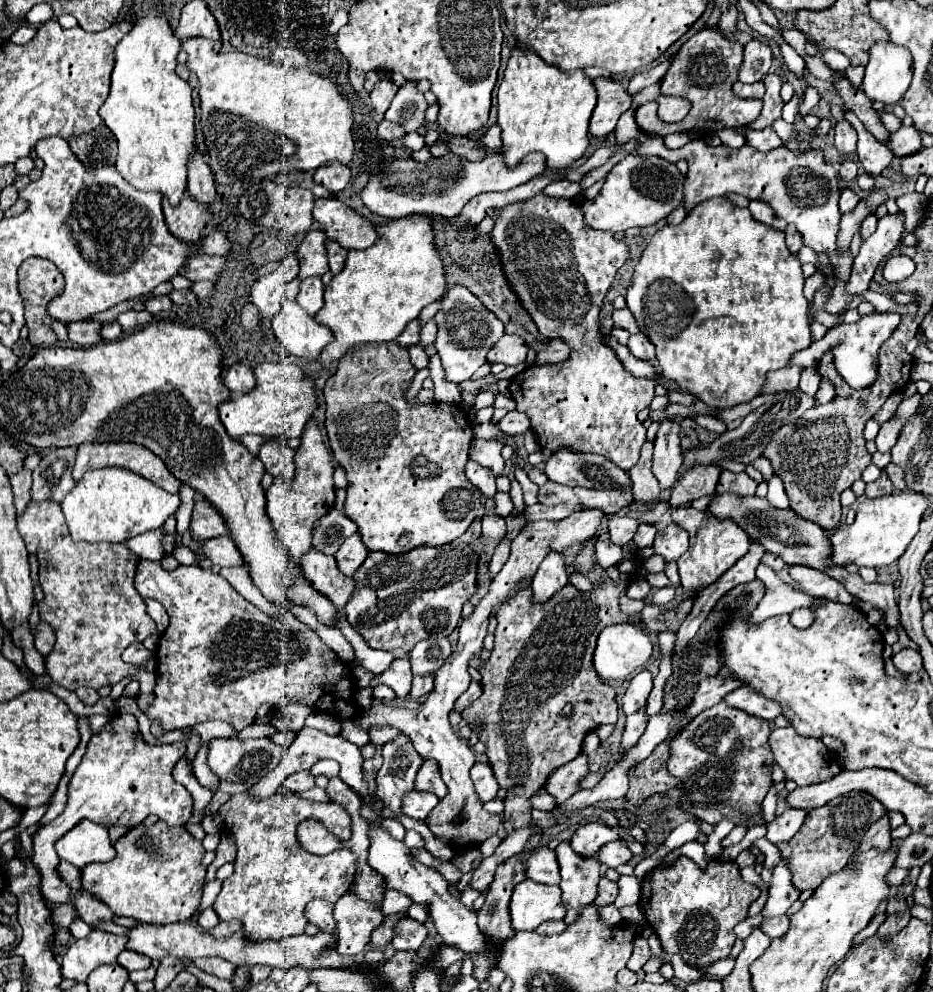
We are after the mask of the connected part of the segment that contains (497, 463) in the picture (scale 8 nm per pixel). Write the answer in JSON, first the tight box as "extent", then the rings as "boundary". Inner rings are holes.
{"extent":[469,438,504,477],"boundary":[[[474,438],[469,451],[469,459],[489,468],[497,477],[504,469],[504,459],[501,450],[504,444],[496,440]]]}

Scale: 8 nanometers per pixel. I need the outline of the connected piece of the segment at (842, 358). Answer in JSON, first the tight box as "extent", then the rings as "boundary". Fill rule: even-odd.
{"extent":[822,313,900,389],"boundary":[[[870,313],[870,315],[862,315],[856,323],[852,325],[838,325],[828,329],[828,333],[822,339],[832,339],[832,355],[834,355],[834,363],[838,373],[844,377],[844,381],[854,387],[854,389],[862,389],[868,387],[876,381],[876,369],[878,369],[878,349],[880,345],[892,335],[892,331],[898,327],[900,323],[900,315],[898,313]]]}

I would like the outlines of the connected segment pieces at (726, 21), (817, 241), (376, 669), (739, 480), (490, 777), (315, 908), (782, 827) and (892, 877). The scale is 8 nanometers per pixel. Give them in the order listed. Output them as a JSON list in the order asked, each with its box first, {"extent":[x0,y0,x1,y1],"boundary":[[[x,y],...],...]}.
[{"extent":[718,9,736,35],"boundary":[[[728,9],[728,11],[722,15],[722,19],[720,19],[718,25],[720,25],[720,29],[724,29],[724,35],[736,31],[736,11],[734,11],[734,9]]]},{"extent":[614,109,852,281],"boundary":[[[628,109],[618,119],[618,125],[614,129],[616,141],[626,143],[630,139],[638,139],[640,147],[634,151],[638,155],[658,155],[666,161],[680,161],[686,159],[690,165],[690,175],[686,175],[684,183],[684,205],[686,211],[696,207],[698,203],[722,197],[726,193],[740,193],[748,199],[760,199],[772,205],[776,215],[784,219],[786,223],[796,225],[796,229],[804,237],[804,245],[814,249],[816,253],[824,251],[828,253],[832,265],[836,267],[838,279],[848,281],[852,257],[850,255],[836,255],[836,233],[838,233],[838,221],[840,221],[840,189],[838,189],[838,177],[832,165],[824,161],[824,153],[820,149],[806,149],[802,153],[794,153],[780,145],[778,149],[772,149],[770,153],[760,153],[754,147],[742,145],[740,149],[732,149],[726,145],[708,145],[702,139],[688,141],[682,149],[668,149],[662,143],[662,137],[646,135],[640,131],[640,127],[634,121],[634,111]]]},{"extent":[338,615,394,675],"boundary":[[[344,615],[338,617],[338,629],[342,629],[342,635],[344,635],[344,637],[348,639],[348,643],[354,647],[354,655],[356,655],[356,659],[360,661],[360,665],[362,665],[366,671],[370,671],[372,675],[382,675],[382,673],[390,667],[394,655],[388,653],[388,651],[370,649],[370,647],[366,645],[366,641],[362,639],[362,635],[358,635],[358,633],[350,627],[350,623],[346,621]]]},{"extent":[716,471,758,497],"boundary":[[[722,471],[716,493],[738,493],[742,497],[748,497],[748,495],[756,493],[756,485],[758,483],[752,477],[748,477],[746,473]]]},{"extent":[470,763,498,801],"boundary":[[[476,763],[470,771],[472,775],[472,781],[474,781],[474,787],[476,787],[476,793],[482,801],[490,801],[496,797],[496,791],[498,791],[498,783],[494,779],[494,773],[490,769],[488,763]]]},{"extent":[306,899,336,933],"boundary":[[[314,899],[306,905],[306,919],[310,923],[314,923],[320,931],[324,933],[332,933],[336,929],[336,921],[332,917],[332,909],[334,905],[322,899]]]},{"extent":[766,809,808,845],"boundary":[[[788,809],[788,811],[784,811],[772,823],[768,823],[768,835],[766,835],[766,839],[770,843],[774,843],[774,845],[790,841],[798,833],[798,829],[802,827],[806,813],[808,811],[800,811],[800,809]]]},{"extent":[886,867,910,887],"boundary":[[[894,867],[894,869],[890,869],[890,873],[888,873],[886,881],[888,881],[890,885],[894,885],[894,887],[904,885],[904,881],[906,881],[908,873],[910,873],[910,871],[908,871],[908,869],[904,869],[904,867]]]}]

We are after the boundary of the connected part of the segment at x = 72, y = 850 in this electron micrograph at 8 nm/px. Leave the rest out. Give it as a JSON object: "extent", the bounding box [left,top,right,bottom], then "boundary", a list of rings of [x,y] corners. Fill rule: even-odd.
{"extent":[56,821,114,867],"boundary":[[[80,821],[70,833],[56,841],[56,853],[60,859],[76,867],[88,863],[106,863],[114,857],[114,847],[108,837],[108,829],[94,821]]]}

